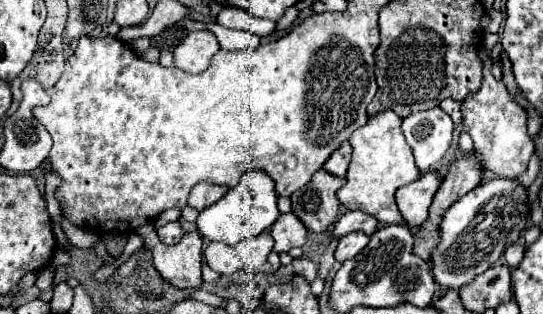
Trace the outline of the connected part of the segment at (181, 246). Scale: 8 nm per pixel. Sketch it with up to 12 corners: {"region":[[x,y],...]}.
{"region":[[137,230],[159,274],[177,288],[201,286],[203,240],[183,234],[175,246]]}

